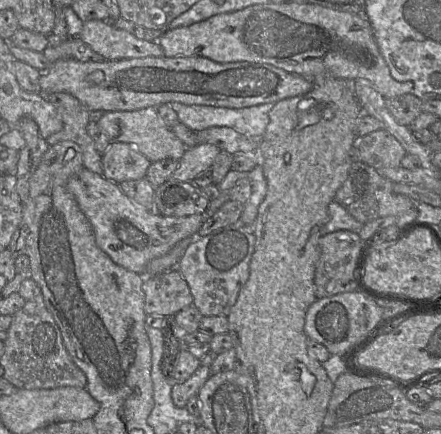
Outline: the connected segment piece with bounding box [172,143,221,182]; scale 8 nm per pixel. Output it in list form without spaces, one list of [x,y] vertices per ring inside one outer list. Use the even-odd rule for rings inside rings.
[[[198,143],[193,148],[187,148],[172,178],[182,182],[192,182],[197,175],[211,168],[220,152],[218,146],[209,143]]]

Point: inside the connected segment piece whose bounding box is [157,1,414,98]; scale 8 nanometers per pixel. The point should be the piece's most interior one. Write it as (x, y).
(307, 39)

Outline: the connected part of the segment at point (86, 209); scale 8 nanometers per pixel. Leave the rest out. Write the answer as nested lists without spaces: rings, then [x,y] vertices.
[[[85,167],[66,184],[80,209],[91,223],[97,245],[118,265],[144,277],[147,264],[168,253],[179,241],[196,235],[209,218],[207,212],[186,217],[163,216],[133,202],[118,184]]]

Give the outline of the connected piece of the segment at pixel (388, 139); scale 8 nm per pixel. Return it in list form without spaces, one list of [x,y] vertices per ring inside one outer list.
[[[383,128],[355,139],[355,159],[373,168],[399,167],[405,154],[400,142]]]

